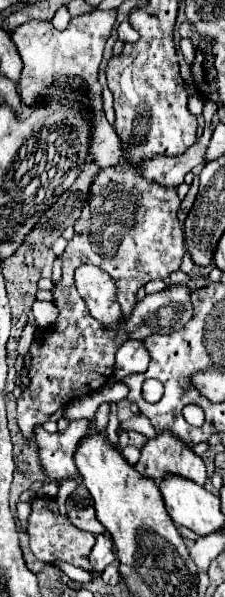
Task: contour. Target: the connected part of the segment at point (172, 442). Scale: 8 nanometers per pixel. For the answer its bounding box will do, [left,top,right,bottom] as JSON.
[134,432,206,486]

